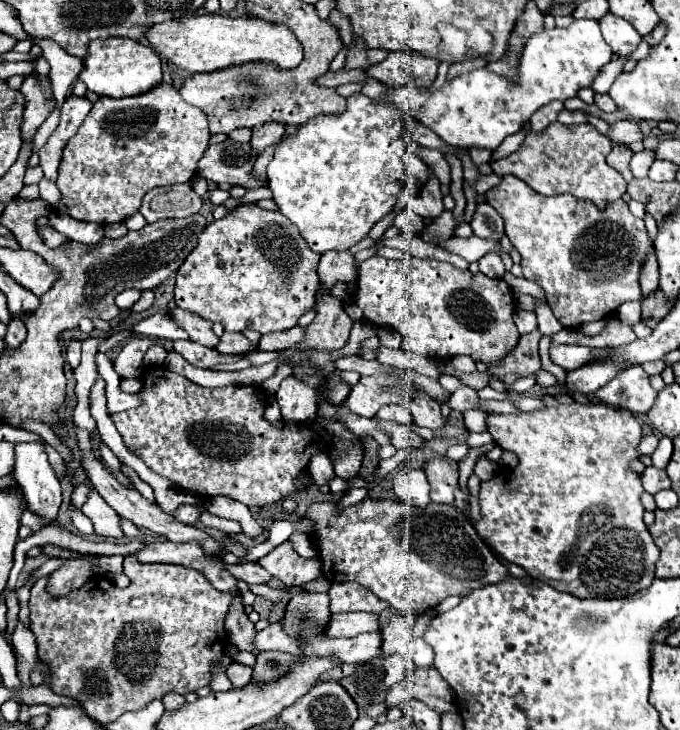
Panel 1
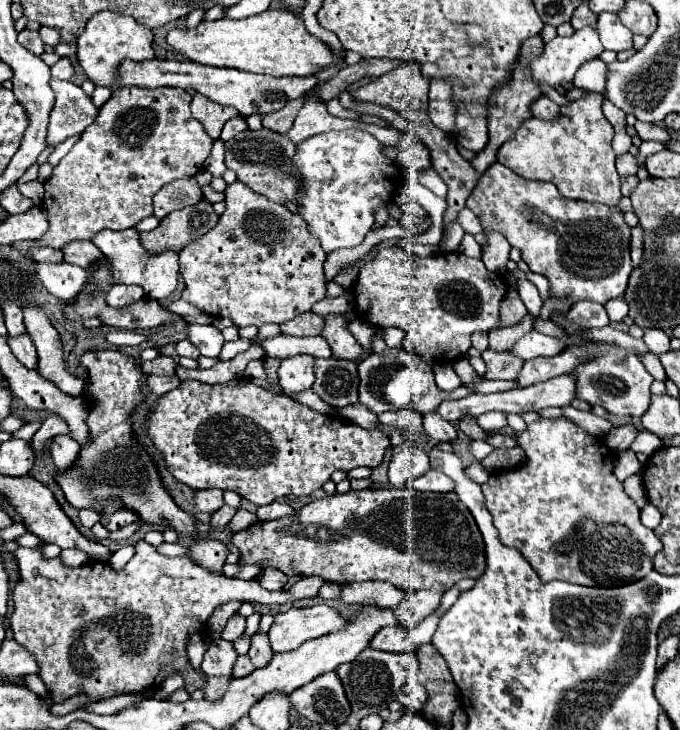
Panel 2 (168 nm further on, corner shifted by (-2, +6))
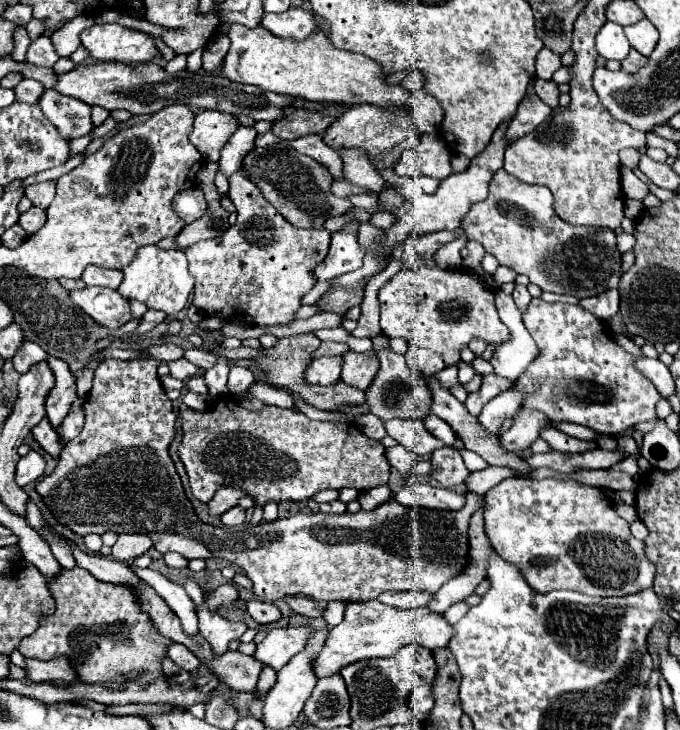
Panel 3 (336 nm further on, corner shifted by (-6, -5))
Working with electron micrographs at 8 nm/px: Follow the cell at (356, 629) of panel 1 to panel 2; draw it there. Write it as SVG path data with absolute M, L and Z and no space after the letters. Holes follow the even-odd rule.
M314 605L306 609L290 609L286 613L278 613L274 615L274 623L268 631L272 651L294 651L310 639L344 627L344 621L346 619L328 605Z

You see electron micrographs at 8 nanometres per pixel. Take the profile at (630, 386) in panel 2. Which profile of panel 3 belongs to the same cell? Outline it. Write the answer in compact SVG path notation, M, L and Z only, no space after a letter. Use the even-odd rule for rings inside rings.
M532 298L528 310L524 312L524 326L536 340L540 356L528 366L524 374L514 382L526 392L524 406L544 412L554 424L556 422L574 422L588 426L604 434L620 434L632 428L638 422L656 420L656 402L662 398L656 386L634 368L632 356L620 348L610 336L610 326L590 314L588 310L572 304L546 304L540 298Z

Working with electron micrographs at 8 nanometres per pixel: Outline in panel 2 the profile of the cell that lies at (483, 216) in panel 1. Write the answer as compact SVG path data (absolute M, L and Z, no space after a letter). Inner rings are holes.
M486 233L486 235L488 235L488 247L482 253L482 261L486 269L490 269L492 273L504 275L510 255L510 245L506 237L500 237L500 233Z

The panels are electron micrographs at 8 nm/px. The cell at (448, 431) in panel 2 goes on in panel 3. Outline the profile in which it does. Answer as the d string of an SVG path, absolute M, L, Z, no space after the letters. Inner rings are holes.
M442 446L436 452L432 452L432 474L442 486L454 488L464 484L470 472L454 446Z

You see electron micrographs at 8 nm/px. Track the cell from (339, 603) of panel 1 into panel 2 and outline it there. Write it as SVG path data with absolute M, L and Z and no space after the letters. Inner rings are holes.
M364 581L356 585L344 585L340 589L344 603L374 603L382 609L398 609L406 597L406 591L384 581Z

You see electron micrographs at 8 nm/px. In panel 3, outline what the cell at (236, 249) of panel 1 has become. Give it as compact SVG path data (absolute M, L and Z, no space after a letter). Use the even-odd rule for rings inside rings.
M240 170L230 178L228 198L236 206L236 214L238 214L236 224L230 226L220 238L198 242L186 248L184 252L188 258L190 274L196 280L192 304L204 314L220 316L222 320L228 320L228 322L244 322L252 326L288 324L296 318L296 312L302 306L304 294L308 294L316 284L316 276L312 276L312 272L316 270L316 264L322 264L324 256L328 254L330 232L300 230L292 226L284 216L276 212L276 208L270 202L264 200L262 192L248 178L244 178Z

